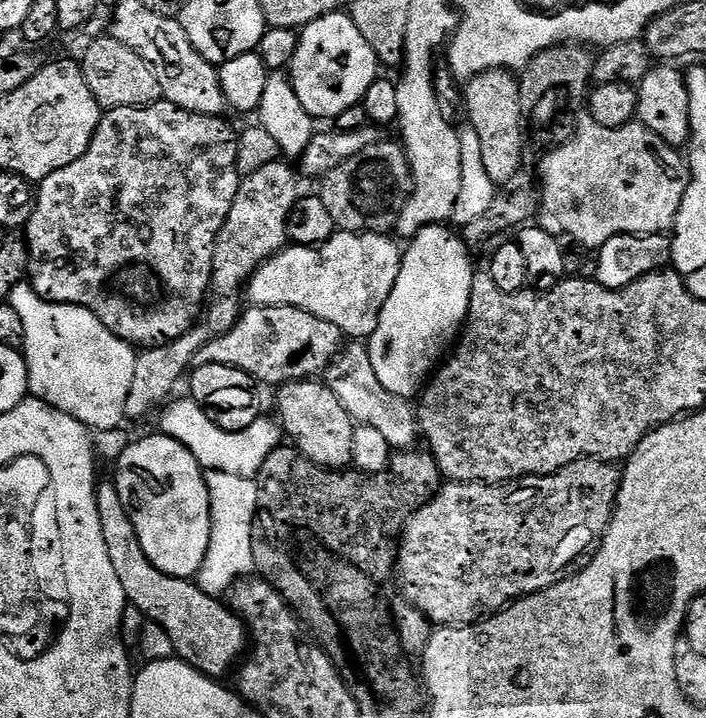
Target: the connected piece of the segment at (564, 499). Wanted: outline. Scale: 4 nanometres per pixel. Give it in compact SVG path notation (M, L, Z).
M585 458L570 462L570 466L552 472L548 476L526 476L523 480L499 484L485 484L483 482L475 484L445 483L432 499L412 513L412 517L404 524L404 531L400 533L395 575L398 577L398 587L401 593L433 625L441 628L463 628L473 622L486 620L489 616L496 615L503 608L524 596L532 596L536 592L541 592L543 588L549 588L558 582L562 582L566 579L565 573L569 571L567 568L588 547L591 549L593 545L603 540L604 533L608 531L608 523L612 521L612 514L616 510L616 495L620 492L621 475L621 469L615 463L599 458Z

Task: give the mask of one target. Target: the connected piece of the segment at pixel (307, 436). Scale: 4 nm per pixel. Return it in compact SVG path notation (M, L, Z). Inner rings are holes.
M293 380L279 389L276 404L280 407L279 423L291 443L306 458L318 466L344 470L352 464L356 428L352 415L338 402L327 383L310 380Z

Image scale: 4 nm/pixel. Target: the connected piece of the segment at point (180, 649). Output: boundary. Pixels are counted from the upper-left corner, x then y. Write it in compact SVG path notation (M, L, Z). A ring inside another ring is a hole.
M101 479L97 483L96 501L98 519L102 522L102 538L106 538L106 554L110 554L114 574L118 574L118 582L122 582L128 603L142 610L145 621L160 624L162 630L170 634L173 653L179 659L205 676L224 678L228 667L232 663L235 665L249 647L250 637L244 621L223 599L203 592L199 583L174 578L152 565L138 542L138 534L134 530L134 522L130 522L130 514L126 514L126 506L122 506L122 494L118 494L111 479Z

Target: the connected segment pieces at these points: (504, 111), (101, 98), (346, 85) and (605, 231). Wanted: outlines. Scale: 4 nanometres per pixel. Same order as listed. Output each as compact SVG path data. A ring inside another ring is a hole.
M494 68L483 72L463 85L463 107L466 109L466 120L472 131L478 134L478 142L482 142L482 162L486 165L486 174L498 186L508 186L520 172L524 164L524 124L526 117L520 105L520 81L511 71Z
M101 34L91 43L84 52L82 67L86 86L90 86L90 94L94 94L101 109L146 108L161 99L160 83L155 70L141 56L134 54L130 46L122 46L122 42L118 42L118 38L111 34Z
M338 11L318 18L303 28L300 32L298 50L290 65L290 75L294 90L298 94L298 102L306 106L306 110L313 118L320 118L320 116L335 118L363 101L366 90L370 90L370 86L378 79L376 68L378 69L378 61L374 50L370 50L358 26L354 26L351 15Z
M590 118L581 119L575 125L571 135L560 143L564 142L565 144L558 145L553 152L545 154L544 161L540 164L540 184L538 183L538 188L542 193L543 207L545 209L548 207L549 214L560 223L560 228L566 235L573 236L578 243L592 248L588 250L598 250L606 242L610 242L610 238L614 238L615 236L655 236L657 234L668 234L673 231L676 215L678 214L678 206L682 206L682 198L686 194L686 186L690 182L688 161L677 149L672 148L666 142L662 142L662 138L658 138L658 134L646 130L646 126L639 122L611 128L610 126L602 126Z

